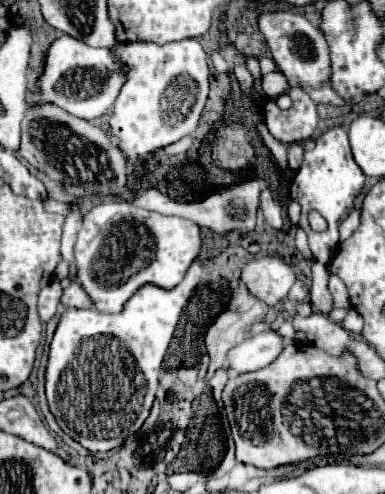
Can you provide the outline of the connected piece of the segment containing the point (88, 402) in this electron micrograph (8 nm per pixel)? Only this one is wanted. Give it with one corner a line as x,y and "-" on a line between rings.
192,265
184,281
170,291
146,285
126,303
124,311
118,315
100,315
96,309
64,309
50,343
46,367
46,399
50,413
68,437
78,441
88,451
98,453
122,445
128,435
142,427
150,413
162,359
178,325
180,313
192,291
202,283
204,275
206,271
202,265

